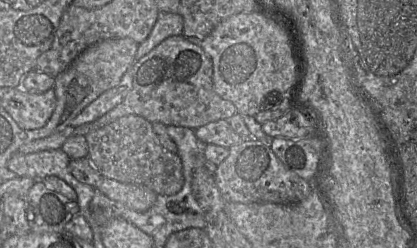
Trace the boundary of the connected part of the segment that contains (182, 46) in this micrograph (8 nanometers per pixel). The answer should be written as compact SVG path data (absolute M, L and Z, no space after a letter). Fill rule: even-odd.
M183 35L168 37L147 55L135 61L132 68L134 68L133 87L116 107L93 122L77 127L69 125L46 138L28 142L18 149L17 154L60 149L69 137L85 136L128 115L141 116L151 123L160 122L166 126L181 126L195 130L214 121L229 119L237 113L232 102L221 98L214 91L211 58L201 46Z

